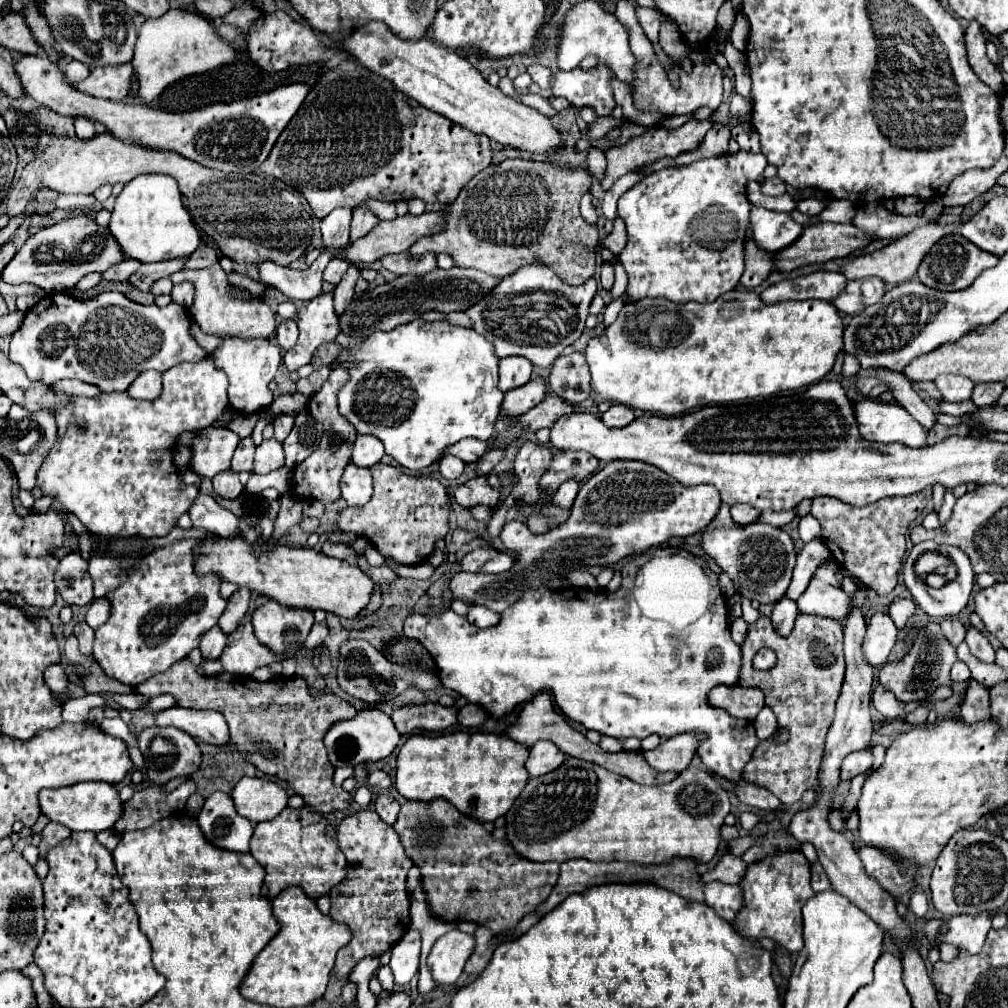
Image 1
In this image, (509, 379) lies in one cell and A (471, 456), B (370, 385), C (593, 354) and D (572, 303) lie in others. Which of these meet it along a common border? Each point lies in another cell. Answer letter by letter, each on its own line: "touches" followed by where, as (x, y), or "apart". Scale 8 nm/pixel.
A: apart
B: touches (498, 378)
C: apart
D: touches (519, 356)

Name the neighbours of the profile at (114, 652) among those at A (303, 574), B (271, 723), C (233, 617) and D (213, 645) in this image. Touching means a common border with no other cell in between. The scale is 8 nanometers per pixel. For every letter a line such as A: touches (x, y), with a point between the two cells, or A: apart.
A: touches (206, 573)
B: touches (160, 672)
C: touches (223, 610)
D: touches (204, 635)

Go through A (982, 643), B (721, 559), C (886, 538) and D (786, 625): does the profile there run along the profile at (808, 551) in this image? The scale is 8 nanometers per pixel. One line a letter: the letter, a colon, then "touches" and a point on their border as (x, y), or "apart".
A: apart
B: touches (792, 573)
C: touches (828, 549)
D: touches (790, 599)

